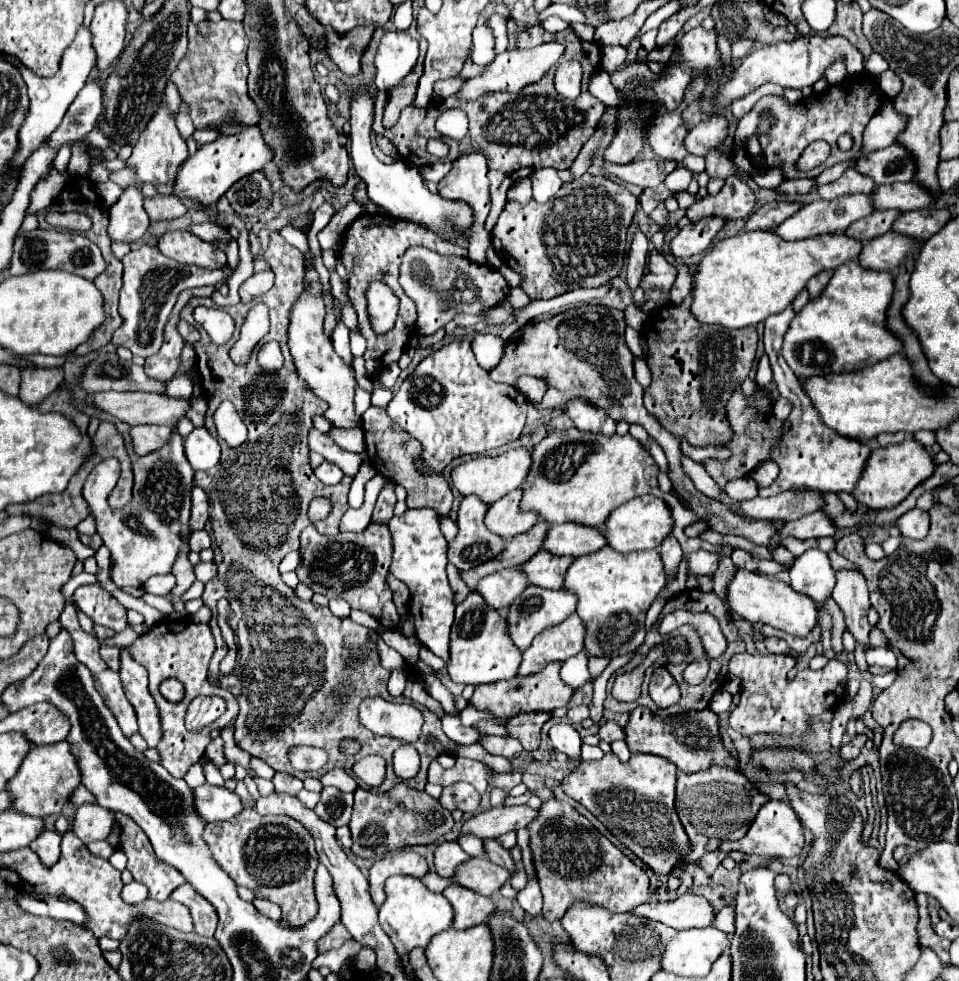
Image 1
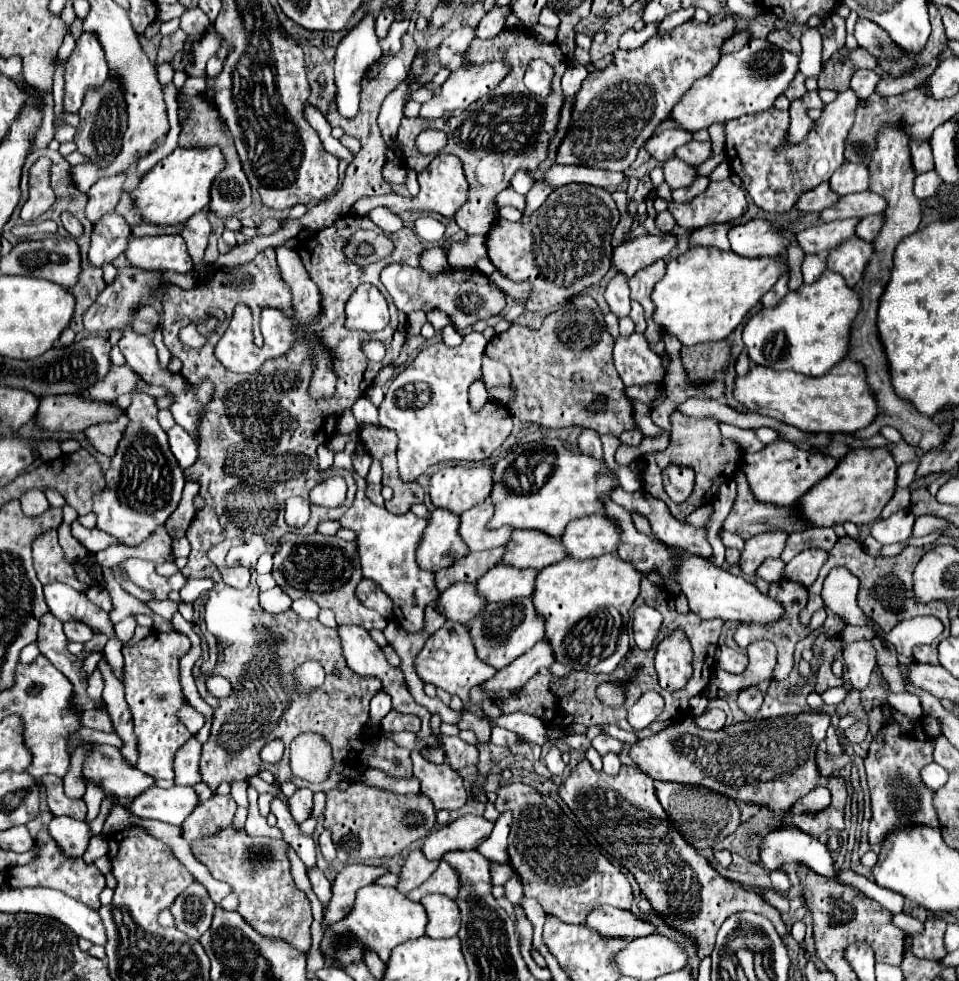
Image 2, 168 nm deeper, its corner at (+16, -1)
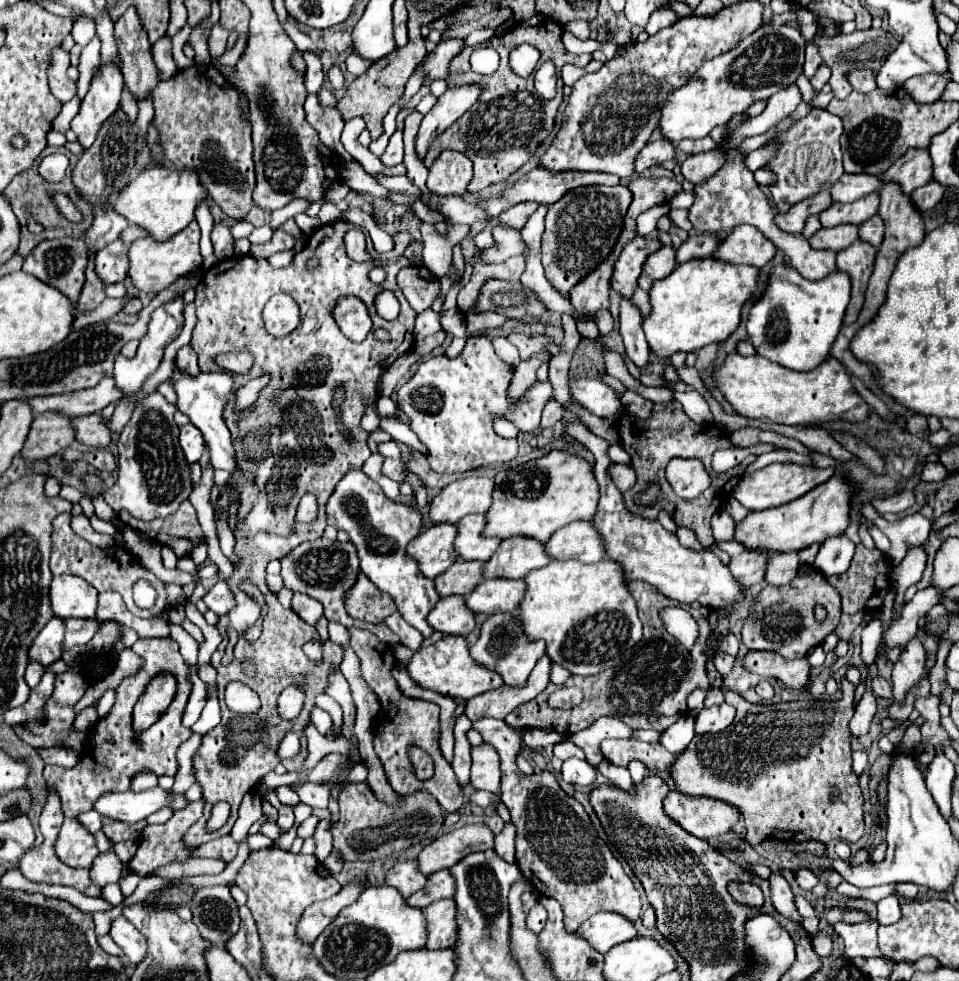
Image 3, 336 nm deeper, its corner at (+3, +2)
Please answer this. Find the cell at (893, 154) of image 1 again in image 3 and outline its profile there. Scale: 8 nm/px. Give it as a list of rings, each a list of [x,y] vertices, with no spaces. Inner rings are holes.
[[[843,174],[843,178],[831,188],[833,204],[847,204],[871,194],[879,188],[879,180],[871,174]]]

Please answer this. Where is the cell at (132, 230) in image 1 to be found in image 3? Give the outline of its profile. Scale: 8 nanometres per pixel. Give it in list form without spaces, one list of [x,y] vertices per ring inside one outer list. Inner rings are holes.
[[[121,240],[111,242],[103,250],[97,252],[95,256],[95,272],[99,280],[107,284],[117,284],[127,278],[127,268],[129,268],[129,258],[127,258],[127,246]]]

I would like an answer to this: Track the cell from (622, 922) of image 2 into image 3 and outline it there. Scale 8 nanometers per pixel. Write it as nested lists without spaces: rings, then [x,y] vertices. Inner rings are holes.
[[[599,912],[593,918],[589,918],[583,926],[579,926],[575,934],[587,940],[593,950],[605,954],[609,948],[635,938],[637,930],[635,924],[627,918],[609,912]]]

